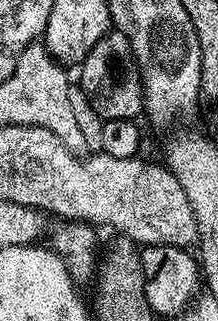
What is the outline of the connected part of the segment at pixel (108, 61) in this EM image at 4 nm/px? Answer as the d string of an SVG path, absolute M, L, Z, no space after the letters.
M120 31L103 34L99 43L91 47L85 60L79 66L81 81L79 88L85 92L91 107L104 120L140 118L145 108L145 86L141 83L141 71L133 58L133 48L129 37Z

